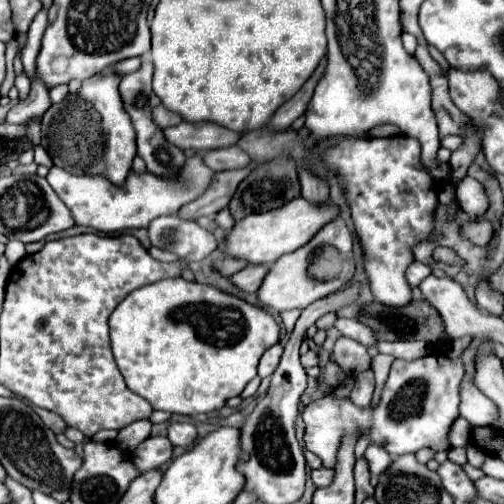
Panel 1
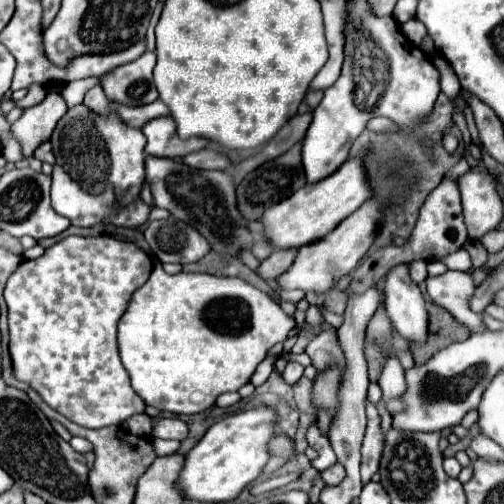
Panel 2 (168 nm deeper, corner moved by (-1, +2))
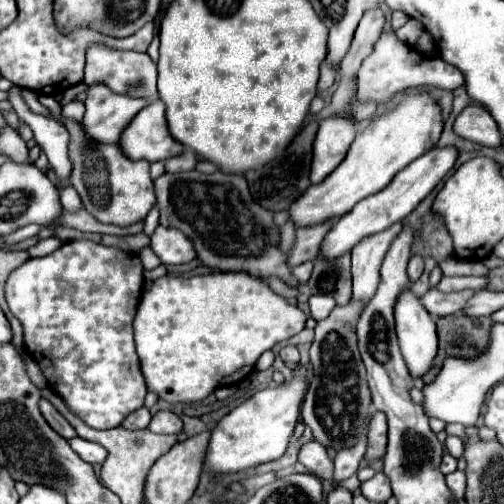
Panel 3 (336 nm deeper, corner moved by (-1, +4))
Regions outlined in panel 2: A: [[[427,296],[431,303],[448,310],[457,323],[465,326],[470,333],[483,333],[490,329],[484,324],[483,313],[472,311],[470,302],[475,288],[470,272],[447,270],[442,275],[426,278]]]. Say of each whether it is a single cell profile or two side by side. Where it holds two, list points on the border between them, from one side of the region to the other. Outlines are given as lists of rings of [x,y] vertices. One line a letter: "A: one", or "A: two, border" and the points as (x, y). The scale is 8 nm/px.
A: one

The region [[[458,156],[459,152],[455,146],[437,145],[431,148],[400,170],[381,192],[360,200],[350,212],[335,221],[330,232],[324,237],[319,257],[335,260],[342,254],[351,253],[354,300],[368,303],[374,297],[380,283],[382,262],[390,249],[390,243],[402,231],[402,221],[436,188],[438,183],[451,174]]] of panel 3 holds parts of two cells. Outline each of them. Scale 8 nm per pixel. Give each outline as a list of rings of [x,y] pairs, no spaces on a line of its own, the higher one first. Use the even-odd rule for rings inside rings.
[[[437,145],[418,157],[416,161],[408,164],[381,192],[376,192],[376,194],[360,200],[350,212],[335,221],[330,232],[324,237],[319,257],[335,260],[342,254],[351,253],[352,248],[360,240],[367,239],[368,236],[372,236],[376,232],[386,230],[396,222],[404,221],[420,202],[436,188],[437,184],[451,174],[458,156],[459,152],[455,146],[439,147]]]
[[[396,222],[362,239],[351,250],[351,274],[353,276],[353,299],[368,303],[374,297],[380,283],[380,268],[390,249],[390,243],[402,231],[403,223]]]

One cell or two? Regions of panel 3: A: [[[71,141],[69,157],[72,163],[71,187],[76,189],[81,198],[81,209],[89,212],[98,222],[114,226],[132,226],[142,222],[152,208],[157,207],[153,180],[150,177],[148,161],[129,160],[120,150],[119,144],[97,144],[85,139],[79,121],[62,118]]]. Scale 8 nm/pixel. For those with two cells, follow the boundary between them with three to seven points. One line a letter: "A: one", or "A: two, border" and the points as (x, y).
A: one

